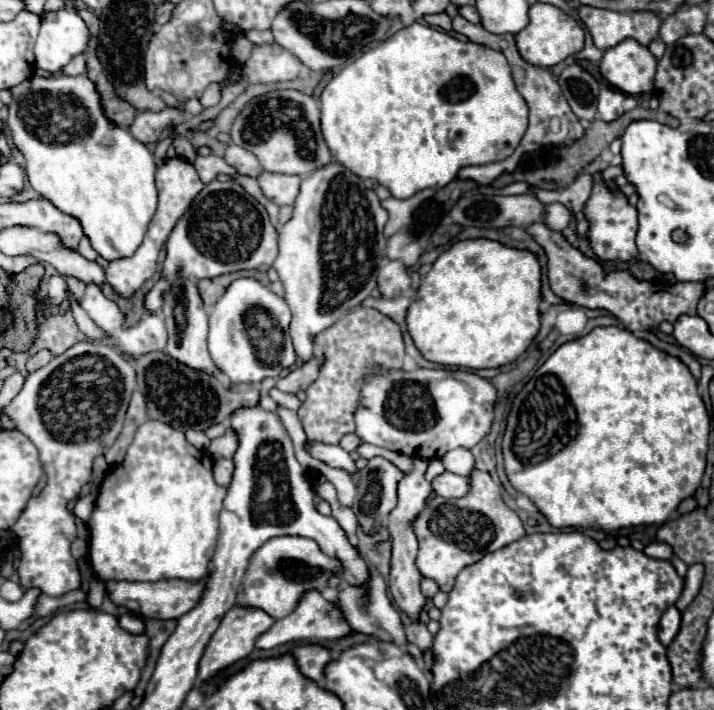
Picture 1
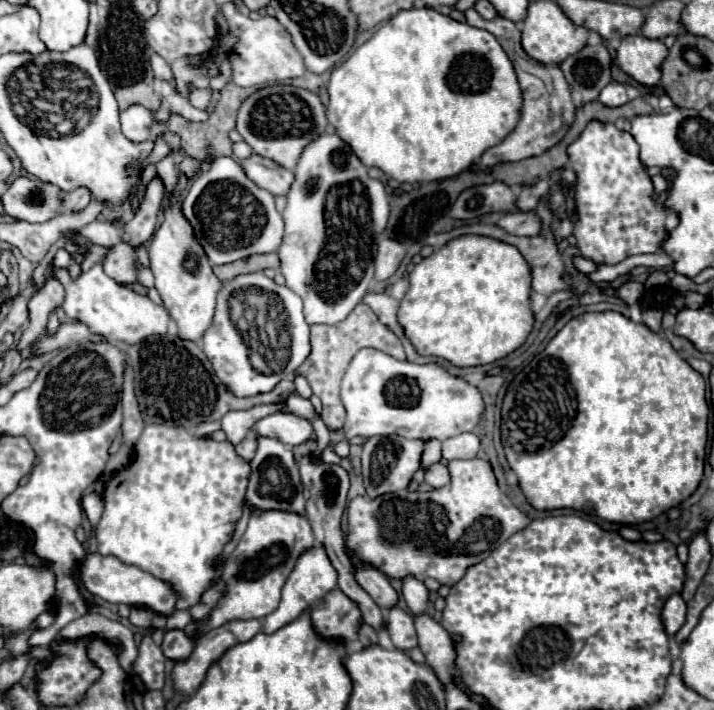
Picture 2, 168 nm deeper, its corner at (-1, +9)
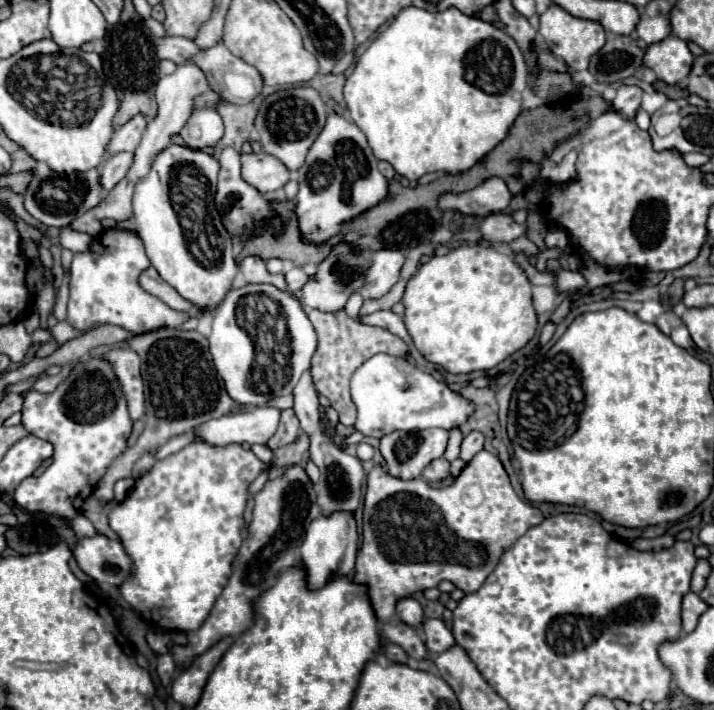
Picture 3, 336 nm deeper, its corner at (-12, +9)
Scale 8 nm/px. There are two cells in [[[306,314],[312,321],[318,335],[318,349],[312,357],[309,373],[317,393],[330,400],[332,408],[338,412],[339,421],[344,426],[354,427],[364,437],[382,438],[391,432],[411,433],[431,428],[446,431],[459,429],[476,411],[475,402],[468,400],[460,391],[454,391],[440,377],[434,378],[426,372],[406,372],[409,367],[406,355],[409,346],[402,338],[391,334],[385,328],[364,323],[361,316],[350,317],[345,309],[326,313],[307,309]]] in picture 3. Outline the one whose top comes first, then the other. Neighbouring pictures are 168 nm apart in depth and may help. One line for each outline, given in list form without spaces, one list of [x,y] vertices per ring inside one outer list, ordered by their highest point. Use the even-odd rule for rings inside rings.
[[[306,308],[306,314],[308,314],[318,335],[318,349],[312,357],[309,369],[313,386],[315,386],[317,393],[330,400],[332,408],[338,412],[341,424],[354,427],[357,411],[351,400],[351,388],[349,387],[353,372],[373,354],[386,353],[392,356],[406,357],[409,354],[409,346],[404,343],[402,338],[391,334],[385,328],[364,323],[361,316],[348,316],[345,309],[326,313]]]
[[[373,354],[353,372],[350,385],[351,400],[357,411],[354,428],[364,437],[382,438],[391,432],[411,433],[431,428],[446,431],[459,429],[476,411],[475,402],[460,391],[454,391],[440,377],[426,372],[406,372],[405,357]]]

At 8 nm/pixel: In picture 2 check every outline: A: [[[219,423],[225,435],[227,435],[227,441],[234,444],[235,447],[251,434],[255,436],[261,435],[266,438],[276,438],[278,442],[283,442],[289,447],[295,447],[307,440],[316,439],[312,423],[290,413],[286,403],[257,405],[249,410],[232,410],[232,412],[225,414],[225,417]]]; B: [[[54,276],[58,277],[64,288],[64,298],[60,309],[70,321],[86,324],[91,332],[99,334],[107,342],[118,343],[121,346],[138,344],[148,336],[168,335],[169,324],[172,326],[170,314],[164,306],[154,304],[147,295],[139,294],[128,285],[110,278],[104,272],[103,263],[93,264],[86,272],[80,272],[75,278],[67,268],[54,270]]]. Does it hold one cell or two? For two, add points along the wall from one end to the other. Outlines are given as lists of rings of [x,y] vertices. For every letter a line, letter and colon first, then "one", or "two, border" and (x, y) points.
A: two, border (288, 411), (273, 412), (261, 417), (251, 427), (252, 433)
B: one

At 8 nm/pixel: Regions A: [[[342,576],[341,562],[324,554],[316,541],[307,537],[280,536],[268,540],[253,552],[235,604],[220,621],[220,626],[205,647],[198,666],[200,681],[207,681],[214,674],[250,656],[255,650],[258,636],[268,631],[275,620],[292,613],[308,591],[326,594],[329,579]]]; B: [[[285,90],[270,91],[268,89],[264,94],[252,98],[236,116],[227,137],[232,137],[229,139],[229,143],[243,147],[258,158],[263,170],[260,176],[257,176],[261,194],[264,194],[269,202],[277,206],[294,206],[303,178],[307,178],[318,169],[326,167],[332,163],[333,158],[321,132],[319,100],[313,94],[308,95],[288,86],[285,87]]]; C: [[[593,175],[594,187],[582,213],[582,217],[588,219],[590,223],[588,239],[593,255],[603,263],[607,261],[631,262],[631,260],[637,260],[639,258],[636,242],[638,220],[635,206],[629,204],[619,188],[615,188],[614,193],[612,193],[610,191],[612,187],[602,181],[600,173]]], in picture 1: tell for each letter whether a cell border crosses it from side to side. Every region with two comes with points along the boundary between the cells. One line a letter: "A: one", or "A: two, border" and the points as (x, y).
A: two, border (236, 604), (262, 609), (274, 620)
B: two, border (263, 171), (298, 174), (303, 177)
C: one

